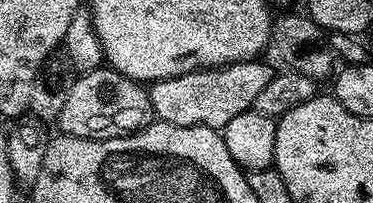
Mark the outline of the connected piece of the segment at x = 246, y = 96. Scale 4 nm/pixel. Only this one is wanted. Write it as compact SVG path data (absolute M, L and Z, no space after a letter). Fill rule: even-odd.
M264 61L227 63L223 67L204 67L177 77L156 79L150 84L151 104L155 119L182 127L214 127L221 129L243 111L252 110L257 93L269 85L273 68Z

